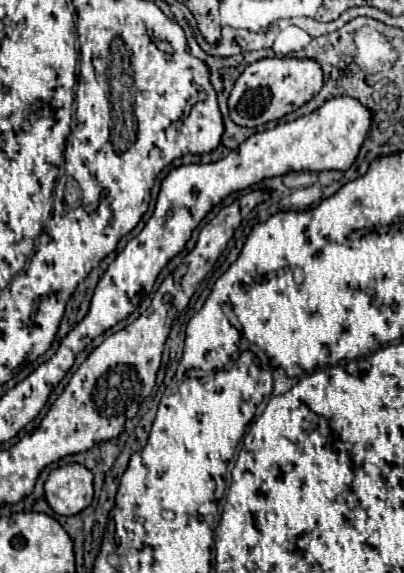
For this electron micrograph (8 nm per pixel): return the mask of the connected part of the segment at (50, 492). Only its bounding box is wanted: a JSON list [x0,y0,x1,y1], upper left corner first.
[45,465,93,515]

